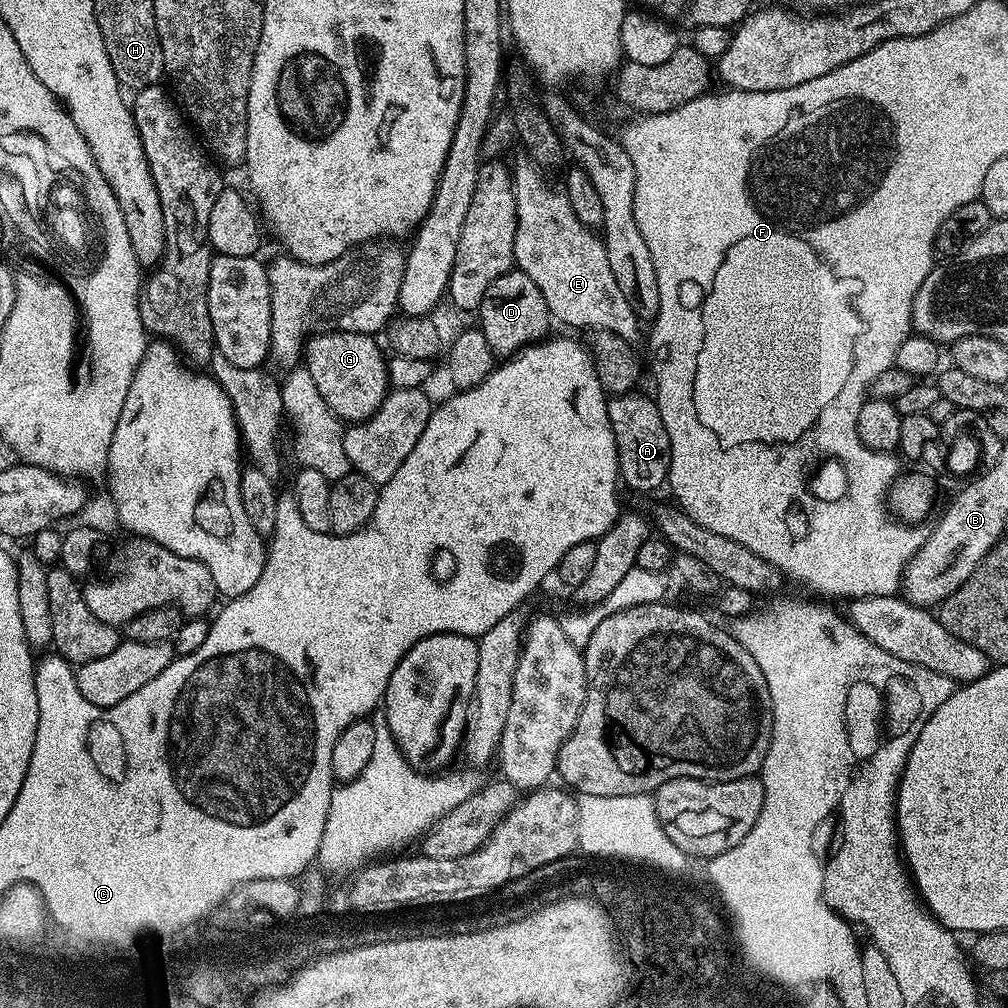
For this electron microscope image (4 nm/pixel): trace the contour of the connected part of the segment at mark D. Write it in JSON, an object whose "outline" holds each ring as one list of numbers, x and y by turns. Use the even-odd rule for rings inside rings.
{"outline":[[519,270,502,274,494,278,494,282,490,282,490,290,486,290,478,309,479,316,480,332,486,334,490,350,500,358,511,357,528,345,543,341,549,335,550,317,546,298,542,298,542,290,534,286,533,280]]}

